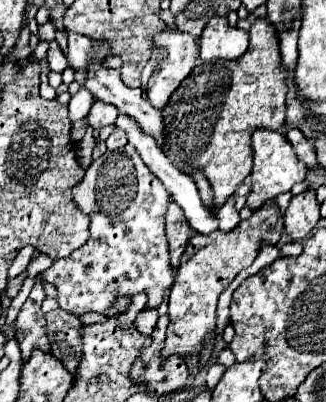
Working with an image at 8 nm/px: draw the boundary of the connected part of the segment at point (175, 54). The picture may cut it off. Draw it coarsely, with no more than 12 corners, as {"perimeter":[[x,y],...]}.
{"perimeter":[[160,33],[154,41],[168,57],[146,85],[154,107],[168,105],[196,67],[194,35]]}

